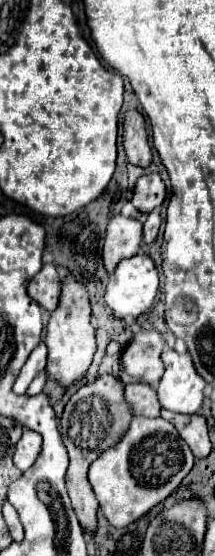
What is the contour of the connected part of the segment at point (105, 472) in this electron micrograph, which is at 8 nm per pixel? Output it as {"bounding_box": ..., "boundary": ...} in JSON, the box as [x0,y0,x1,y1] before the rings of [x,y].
{"bounding_box":[89,417,193,527],"boundary":[[[133,417],[123,439],[99,455],[89,467],[89,481],[107,521],[113,527],[127,527],[169,497],[191,471],[193,463],[191,449],[169,421],[163,417]]]}

